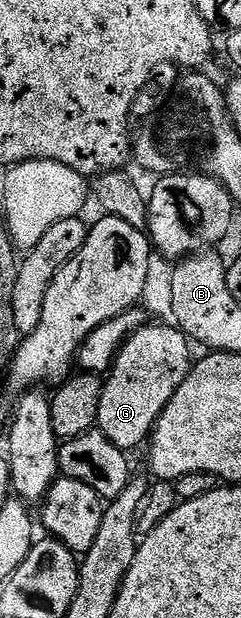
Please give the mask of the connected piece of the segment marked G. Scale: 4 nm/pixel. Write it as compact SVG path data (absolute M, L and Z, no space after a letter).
M144 324L142 329L132 333L123 342L123 348L115 356L115 364L111 366L111 372L106 374L103 381L103 394L101 395L101 407L99 408L99 419L97 428L100 433L110 439L118 449L132 451L139 444L150 438L157 419L165 411L169 399L181 387L181 383L187 378L191 370L193 356L191 357L192 342L174 324L151 325Z

